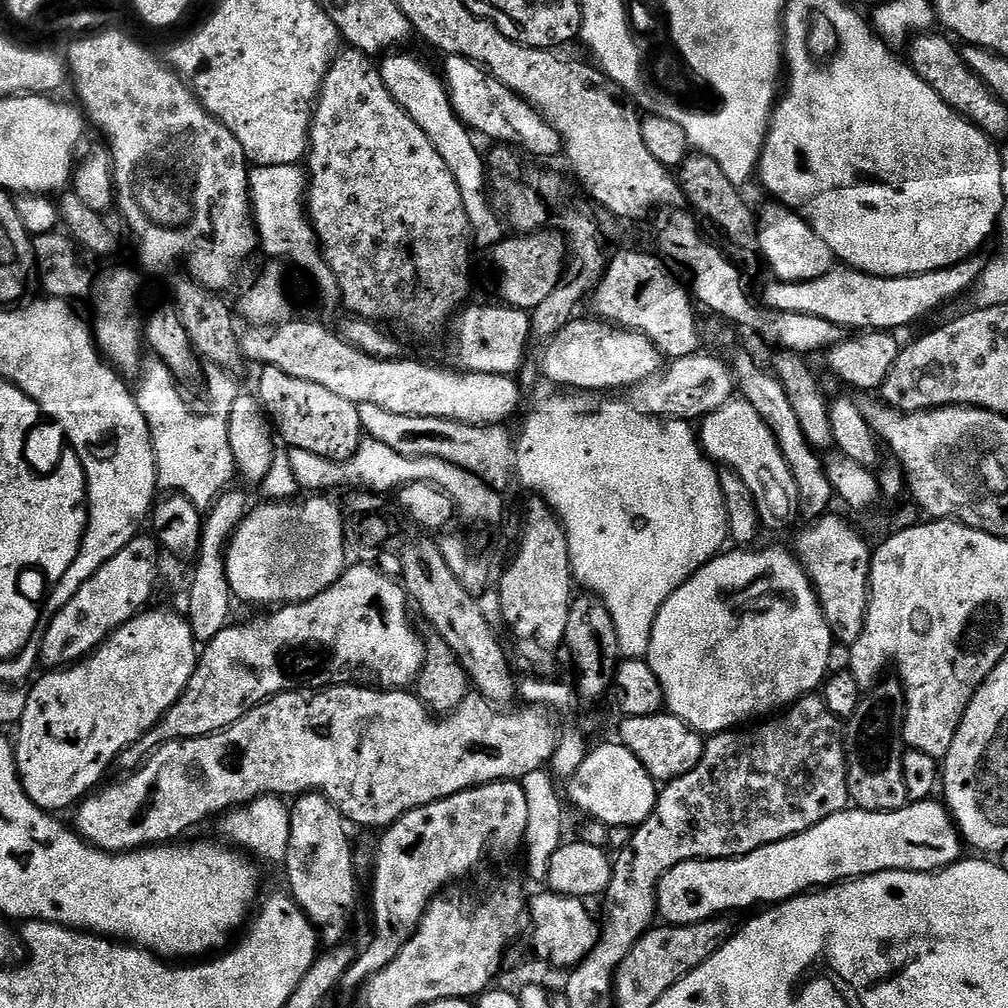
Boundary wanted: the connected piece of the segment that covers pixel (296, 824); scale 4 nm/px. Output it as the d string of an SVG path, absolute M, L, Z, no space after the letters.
M306 792L291 801L288 813L290 838L288 849L282 861L284 872L288 875L288 888L296 905L308 917L316 929L319 939L325 945L336 946L348 932L352 924L352 915L356 912L356 864L352 861L352 840L348 837L349 829L341 812L332 805L322 792Z

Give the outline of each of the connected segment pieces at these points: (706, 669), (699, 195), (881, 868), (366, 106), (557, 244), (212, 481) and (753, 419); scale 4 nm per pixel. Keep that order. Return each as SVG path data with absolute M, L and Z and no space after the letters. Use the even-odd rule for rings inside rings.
M756 546L751 550L732 550L736 552L725 551L721 555L712 557L685 584L678 586L678 590L674 590L670 598L666 598L666 602L658 610L652 627L646 659L654 670L654 674L658 674L658 682L662 682L662 694L667 711L701 734L730 732L747 725L744 723L754 719L755 716L771 717L795 704L801 696L815 693L830 672L828 663L832 660L832 648L834 649L832 631L826 622L824 611L820 609L820 599L817 598L816 591L812 589L810 578L804 573L804 567L789 549L787 552L784 548L760 547Z
M693 151L679 166L678 179L680 189L684 191L687 207L701 221L709 220L736 248L759 249L757 213L754 208L752 212L751 206L744 201L744 196L740 193L743 191L738 190L737 185L732 184L730 178L726 178L726 174L722 174L722 168L718 166L718 162L714 162L704 152Z
M935 799L910 802L897 812L845 810L802 834L733 860L682 862L662 877L654 903L667 923L693 924L755 904L775 906L794 896L879 872L938 872L961 859L960 848L960 829L948 815L947 807Z
M344 50L333 60L332 69L326 74L324 85L314 105L312 127L308 133L306 168L310 173L306 204L310 209L311 226L316 232L325 261L337 278L339 299L352 311L349 313L353 317L373 322L397 320L412 336L432 336L439 328L447 329L450 321L469 299L468 291L472 288L472 276L468 273L472 268L471 262L468 261L470 229L464 199L458 190L458 182L454 182L454 174L450 174L450 166L442 162L442 154L438 154L430 138L426 138L426 134L418 130L414 118L410 118L410 114L406 114L406 110L402 110L402 106L398 106L398 102L390 98L390 90L386 90L386 82L382 82L377 61L366 53Z
M548 231L512 234L491 245L492 268L496 271L496 292L500 295L497 297L509 308L521 308L523 312L531 313L533 308L538 307L549 296L550 290L558 286L560 277L564 275L568 245L559 231Z
M159 358L151 359L143 361L140 389L137 387L134 395L150 426L150 438L156 455L157 485L165 493L185 496L194 502L196 508L208 510L231 485L228 483L232 480L232 474L237 473L228 437L228 415L238 395L236 384L232 381L235 379L223 368L212 366L207 369L212 412L199 416L184 401L180 393L181 385L171 370Z
M733 398L698 424L698 439L707 459L724 468L732 468L750 486L756 499L760 523L765 529L788 528L800 516L798 486L772 431L760 415L743 398Z

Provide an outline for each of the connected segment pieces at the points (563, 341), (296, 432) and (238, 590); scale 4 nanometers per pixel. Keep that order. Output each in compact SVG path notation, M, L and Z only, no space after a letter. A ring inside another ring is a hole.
M577 318L571 320L565 328L558 330L558 334L552 337L543 345L544 353L540 356L540 364L538 363L539 371L552 384L561 384L564 388L581 388L584 392L612 392L608 394L616 394L619 388L625 388L625 390L631 390L636 387L637 384L644 384L647 380L651 380L654 376L659 376L662 369L665 367L665 357L661 356L658 346L654 346L654 342L650 342L650 338L646 338L640 332L631 332L628 328L618 328L614 324L607 323L599 318L591 318L592 320L583 320L583 318Z
M265 367L261 372L264 373L260 376L259 402L268 413L279 439L284 439L289 449L308 450L334 461L352 459L360 441L365 438L357 405L326 390L326 386L302 382L302 378L290 378L290 374L282 374L282 370L277 368Z
M312 494L307 498L309 500L297 499L295 502L260 502L256 509L254 507L247 513L244 520L233 533L227 545L225 555L226 578L229 579L229 586L232 587L232 595L237 601L245 600L248 604L272 604L268 606L283 606L286 604L301 604L304 600L314 598L322 594L333 582L344 573L346 561L344 561L344 552L346 553L346 541L344 539L344 513L339 503L335 504L328 494Z

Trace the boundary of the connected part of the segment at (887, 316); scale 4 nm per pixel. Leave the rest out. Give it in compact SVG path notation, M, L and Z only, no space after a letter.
M977 254L949 268L913 276L875 276L857 268L833 266L822 278L810 282L771 282L764 288L762 304L775 313L826 318L826 322L834 322L845 330L897 330L963 297L980 279L985 263L985 257Z

